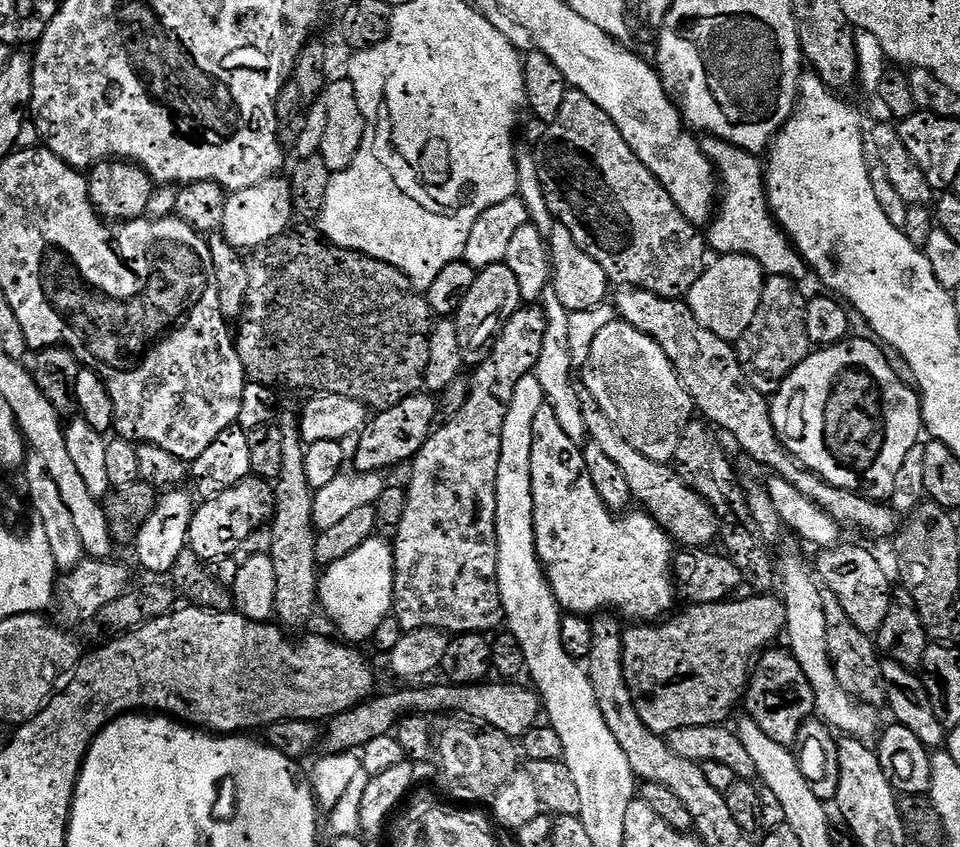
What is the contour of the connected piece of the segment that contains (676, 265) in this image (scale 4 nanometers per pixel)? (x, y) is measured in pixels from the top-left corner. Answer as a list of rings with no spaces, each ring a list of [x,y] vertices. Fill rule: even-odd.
[[[575,90],[566,92],[565,97],[562,98],[561,108],[547,126],[549,128],[545,130],[544,137],[540,140],[540,153],[536,156],[537,177],[535,176],[535,179],[538,181],[541,193],[546,198],[546,206],[552,211],[553,221],[566,226],[566,230],[570,230],[570,234],[574,234],[574,242],[578,242],[578,246],[582,250],[586,250],[586,254],[590,254],[590,258],[594,258],[594,262],[598,266],[602,266],[602,270],[606,270],[608,279],[613,285],[625,288],[644,288],[648,292],[653,292],[655,296],[665,296],[671,300],[687,297],[688,291],[694,286],[694,282],[698,282],[698,278],[704,273],[706,267],[706,259],[704,260],[705,237],[702,235],[701,229],[690,223],[682,214],[682,210],[678,210],[678,206],[670,198],[670,194],[660,184],[660,179],[639,160],[634,154],[634,150],[630,150],[626,138],[622,138],[620,127],[608,117],[606,110],[602,110],[590,98],[586,98],[586,94]]]

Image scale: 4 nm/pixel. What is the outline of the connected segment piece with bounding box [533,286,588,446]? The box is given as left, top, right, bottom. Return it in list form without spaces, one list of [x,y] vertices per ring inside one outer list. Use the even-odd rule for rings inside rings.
[[[550,286],[546,289],[540,299],[544,312],[547,314],[546,335],[543,338],[542,352],[539,360],[533,368],[533,375],[538,378],[542,385],[545,405],[556,420],[566,436],[576,445],[583,445],[588,438],[585,430],[585,419],[582,418],[581,400],[579,389],[572,384],[571,372],[574,365],[569,352],[569,318],[568,309],[562,306],[558,294]]]

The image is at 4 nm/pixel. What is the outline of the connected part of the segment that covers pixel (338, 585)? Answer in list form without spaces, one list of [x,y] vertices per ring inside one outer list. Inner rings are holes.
[[[383,538],[362,542],[354,554],[346,554],[346,558],[323,569],[318,580],[318,604],[322,612],[344,631],[345,641],[371,641],[375,637],[378,626],[392,612],[394,574],[392,544]]]

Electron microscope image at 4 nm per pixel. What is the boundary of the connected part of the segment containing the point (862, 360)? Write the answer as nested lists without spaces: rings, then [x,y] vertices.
[[[849,338],[809,351],[803,362],[780,381],[780,389],[771,397],[770,407],[784,447],[803,467],[836,488],[884,502],[892,495],[906,454],[917,447],[920,432],[922,436],[922,405],[917,389],[903,384],[898,374],[894,374],[885,349],[875,339],[867,339]]]

